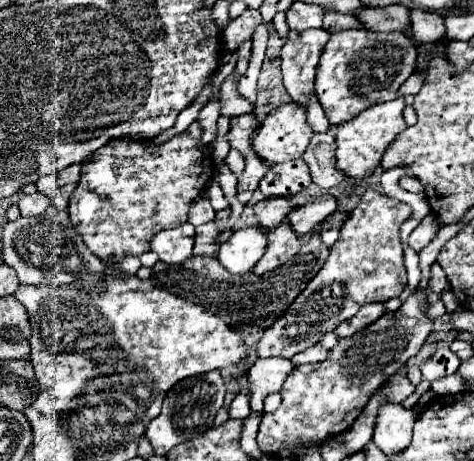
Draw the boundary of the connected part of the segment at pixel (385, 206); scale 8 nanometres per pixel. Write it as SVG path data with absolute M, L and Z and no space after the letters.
M372 188L366 190L364 196L360 198L360 204L352 210L350 220L346 220L344 228L340 230L340 238L332 246L330 258L326 260L324 268L298 294L298 298L290 304L290 310L286 310L286 314L292 316L292 322L274 322L274 326L270 326L270 330L266 330L266 334L258 342L258 348L256 348L258 356L260 358L270 358L270 356L292 358L294 354L318 344L322 334L336 330L338 324L350 320L364 304L386 302L390 298L400 296L400 292L406 286L406 268L404 268L404 258L402 258L404 252L402 252L402 244L400 244L400 226L410 216L410 212L412 210L408 204L398 202Z

